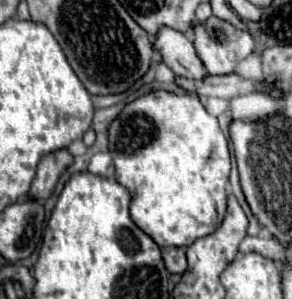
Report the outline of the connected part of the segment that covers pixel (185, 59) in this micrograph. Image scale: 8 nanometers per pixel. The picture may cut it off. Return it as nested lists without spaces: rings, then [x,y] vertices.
[[[161,27],[155,35],[153,49],[159,51],[163,63],[171,67],[173,73],[179,77],[203,79],[207,75],[205,67],[201,67],[201,61],[193,51],[191,39],[181,31],[175,31],[171,27]]]

